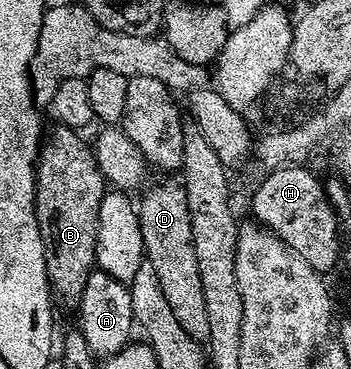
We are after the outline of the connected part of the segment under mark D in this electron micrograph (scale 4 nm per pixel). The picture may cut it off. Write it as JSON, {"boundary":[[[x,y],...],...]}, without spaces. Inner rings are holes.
{"boundary":[[[179,185],[159,187],[139,201],[137,208],[145,247],[144,254],[153,265],[163,297],[190,337],[200,343],[206,342],[209,335],[209,315],[206,314],[199,260],[192,240],[186,190]]]}

